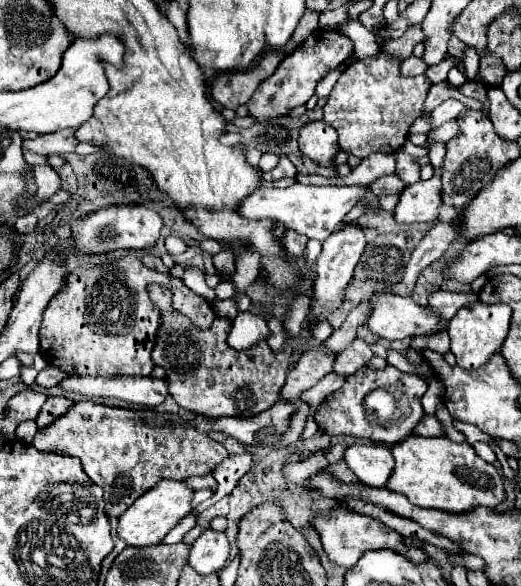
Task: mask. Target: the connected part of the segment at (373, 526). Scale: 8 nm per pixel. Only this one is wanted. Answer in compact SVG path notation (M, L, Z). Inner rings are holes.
M336 503L336 507L328 509L326 513L320 513L316 517L310 519L310 525L318 531L320 535L320 541L322 541L322 547L328 555L328 559L336 565L342 565L346 569L354 567L356 561L366 553L366 551L372 551L372 549L392 549L400 555L404 555L410 563L414 565L422 565L430 559L430 555L420 549L420 547L414 547L414 545L406 545L404 543L404 537L400 533L396 533L394 529L390 529L388 525L384 525L382 521L374 519L374 517L368 517L368 515L362 515L362 513L356 513L354 509L350 509L346 503Z

